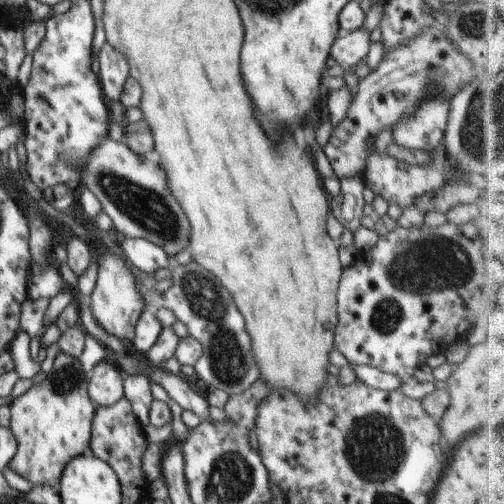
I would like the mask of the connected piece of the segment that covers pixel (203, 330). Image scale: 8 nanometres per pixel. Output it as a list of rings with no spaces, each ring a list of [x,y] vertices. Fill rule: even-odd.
[[[194,262],[173,271],[172,279],[174,284],[165,293],[153,287],[153,282],[137,282],[146,306],[155,310],[170,309],[177,320],[188,326],[190,336],[202,344],[205,356],[200,357],[193,367],[210,389],[223,390],[230,397],[232,394],[244,394],[260,378],[260,368],[252,356],[252,344],[244,318],[238,312],[230,292],[212,272]]]

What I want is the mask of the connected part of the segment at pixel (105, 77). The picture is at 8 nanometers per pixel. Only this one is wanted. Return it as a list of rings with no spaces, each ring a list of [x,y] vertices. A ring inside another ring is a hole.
[[[105,42],[101,48],[99,61],[100,73],[98,77],[103,96],[108,104],[113,100],[119,101],[122,96],[122,86],[128,80],[128,62],[108,42]]]

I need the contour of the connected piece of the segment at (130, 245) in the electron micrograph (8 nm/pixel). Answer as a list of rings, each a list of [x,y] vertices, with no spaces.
[[[120,238],[119,244],[128,257],[127,260],[144,272],[153,273],[157,269],[168,267],[169,256],[164,249],[146,239]]]

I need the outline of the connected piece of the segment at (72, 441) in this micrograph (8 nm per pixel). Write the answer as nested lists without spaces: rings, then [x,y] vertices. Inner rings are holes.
[[[61,352],[47,377],[25,394],[15,398],[10,404],[11,421],[9,427],[17,440],[17,451],[9,462],[9,467],[33,485],[50,485],[60,494],[60,479],[63,476],[65,466],[72,459],[81,457],[90,451],[89,444],[96,409],[89,396],[87,380],[79,359]]]

